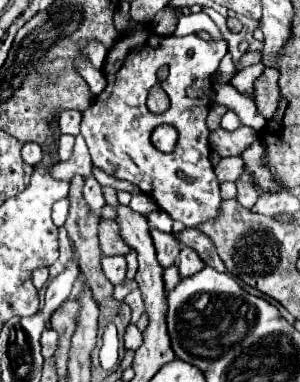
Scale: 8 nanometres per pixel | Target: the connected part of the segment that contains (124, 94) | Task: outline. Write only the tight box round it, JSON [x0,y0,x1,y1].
[82,25,228,229]

